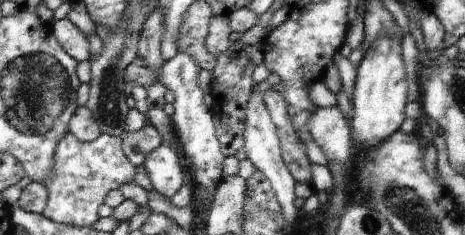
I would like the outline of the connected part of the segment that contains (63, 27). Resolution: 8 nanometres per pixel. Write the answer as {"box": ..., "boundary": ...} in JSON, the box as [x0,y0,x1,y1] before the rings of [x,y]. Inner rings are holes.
{"box":[52,19,90,62],"boundary":[[[60,19],[53,21],[52,27],[56,40],[62,45],[64,51],[68,53],[76,62],[90,60],[90,43],[80,29],[72,24],[70,19]]]}

